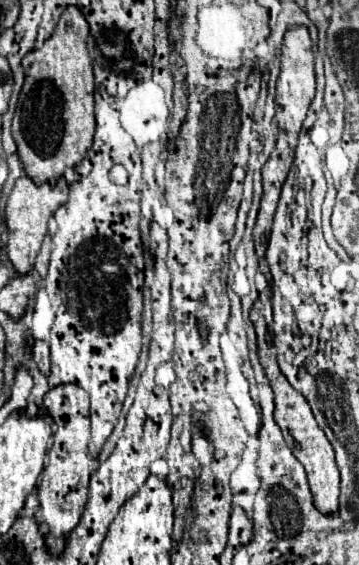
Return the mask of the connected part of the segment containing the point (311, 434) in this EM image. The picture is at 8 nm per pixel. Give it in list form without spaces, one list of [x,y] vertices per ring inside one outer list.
[[[269,290],[261,292],[261,296],[255,300],[251,308],[251,322],[257,332],[257,346],[259,346],[259,360],[265,370],[265,374],[271,380],[271,388],[275,392],[275,422],[283,430],[283,438],[287,440],[291,452],[295,458],[303,464],[309,480],[309,488],[313,494],[313,504],[323,514],[333,514],[339,508],[339,470],[335,466],[335,452],[325,436],[325,432],[319,428],[319,424],[313,418],[313,412],[307,404],[307,400],[287,382],[287,378],[281,374],[275,358],[275,346],[271,338],[271,318],[269,318]]]

